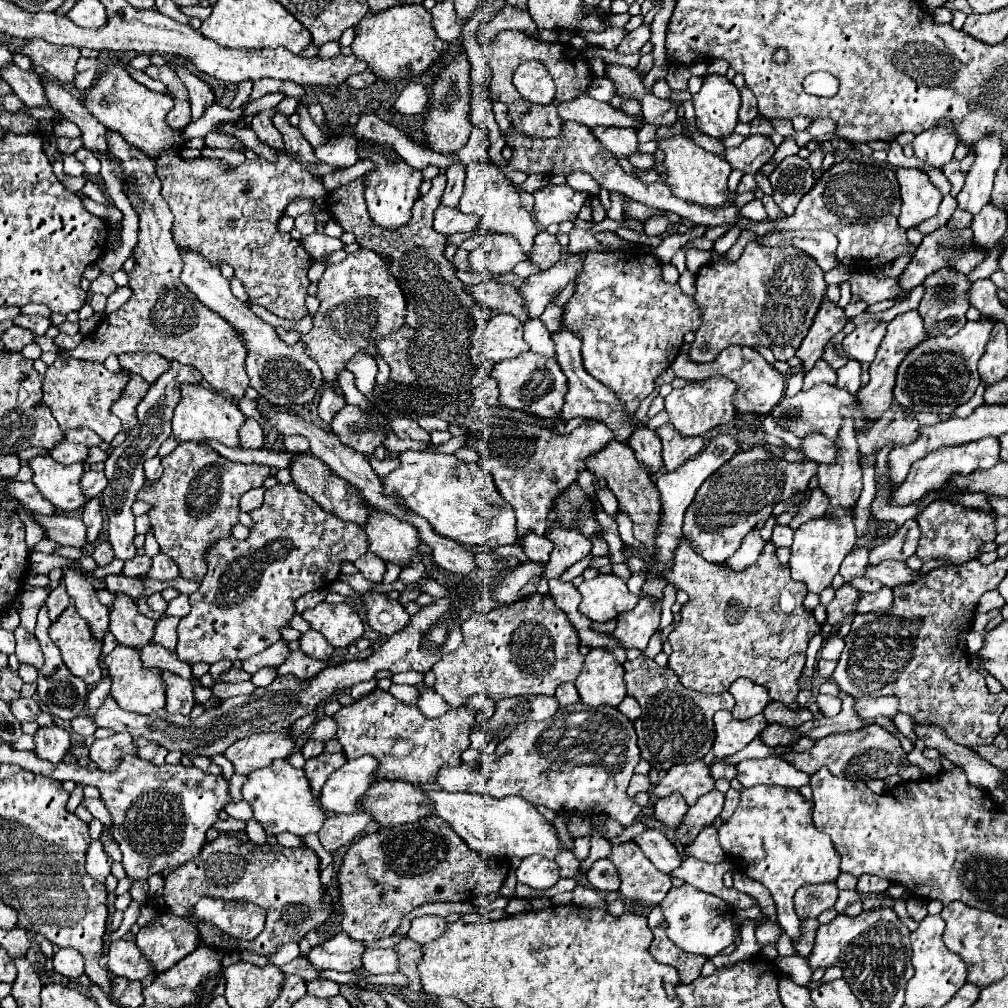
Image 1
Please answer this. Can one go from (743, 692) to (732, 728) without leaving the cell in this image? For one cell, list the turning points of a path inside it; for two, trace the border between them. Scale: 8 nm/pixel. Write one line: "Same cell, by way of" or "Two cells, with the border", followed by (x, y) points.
Two cells, with the border (731, 710), (732, 715), (739, 720), (751, 719), (754, 718), (754, 715), (759, 715), (760, 713), (763, 713)

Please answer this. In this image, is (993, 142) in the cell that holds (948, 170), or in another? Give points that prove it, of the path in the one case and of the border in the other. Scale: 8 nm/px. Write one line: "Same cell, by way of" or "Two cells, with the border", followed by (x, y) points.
Two cells, with the border (956, 196), (958, 196), (958, 193), (962, 190), (963, 184), (965, 184), (966, 173), (970, 170), (971, 164), (974, 164), (974, 154)

